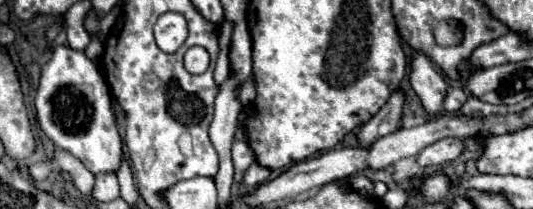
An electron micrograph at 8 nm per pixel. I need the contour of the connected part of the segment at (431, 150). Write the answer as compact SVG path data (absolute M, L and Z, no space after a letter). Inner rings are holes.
M445 137L433 145L429 145L427 149L423 149L423 153L419 155L419 165L443 165L449 163L453 159L457 159L461 153L465 151L465 141L459 137Z

